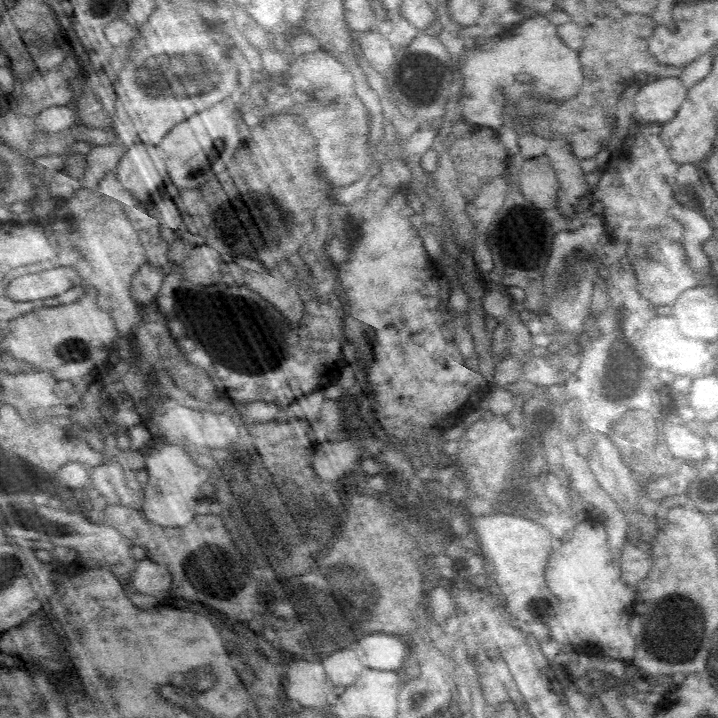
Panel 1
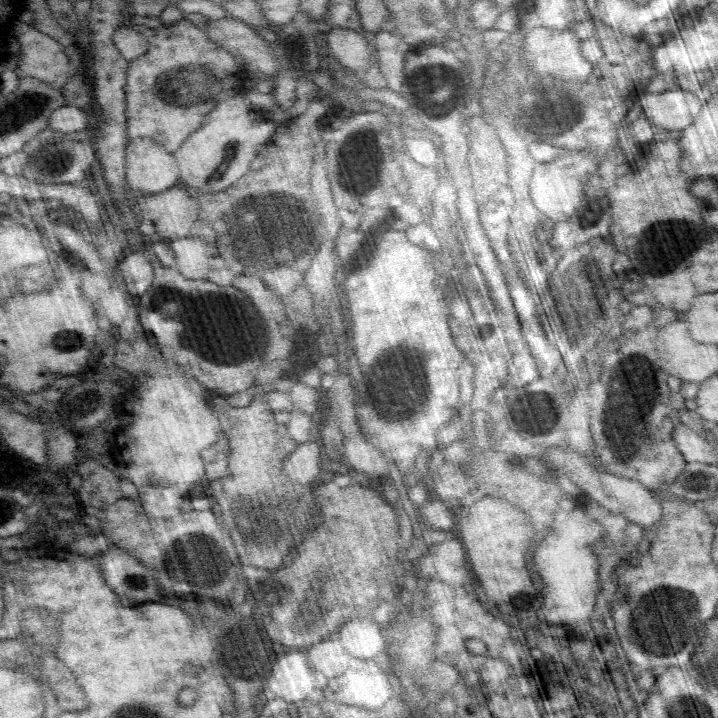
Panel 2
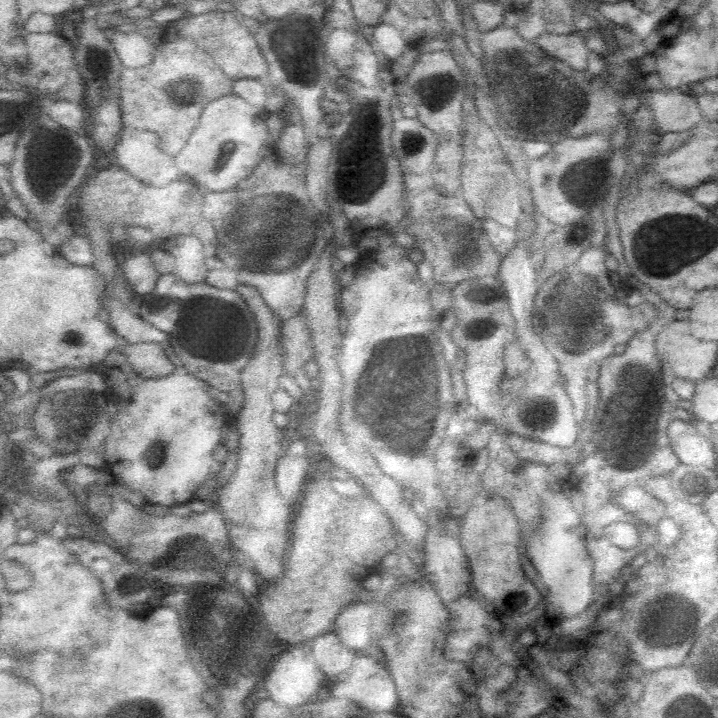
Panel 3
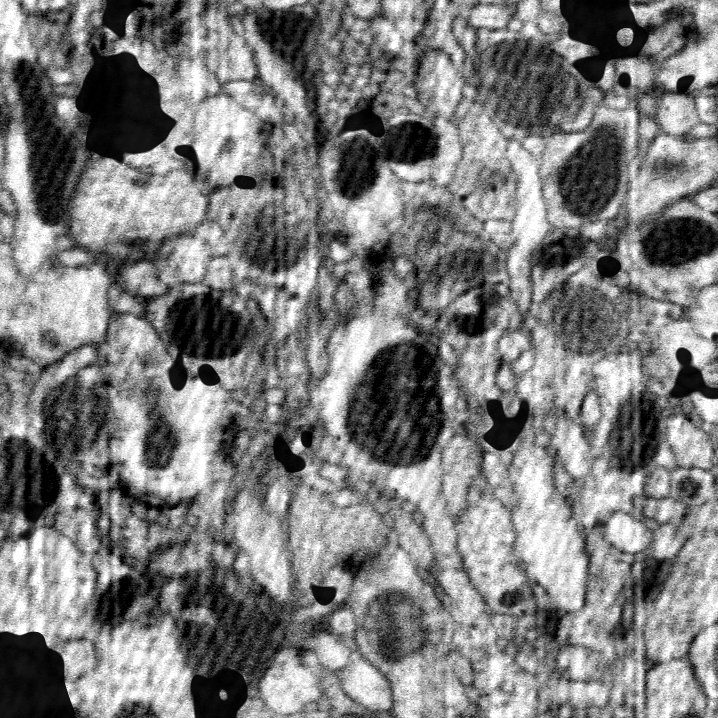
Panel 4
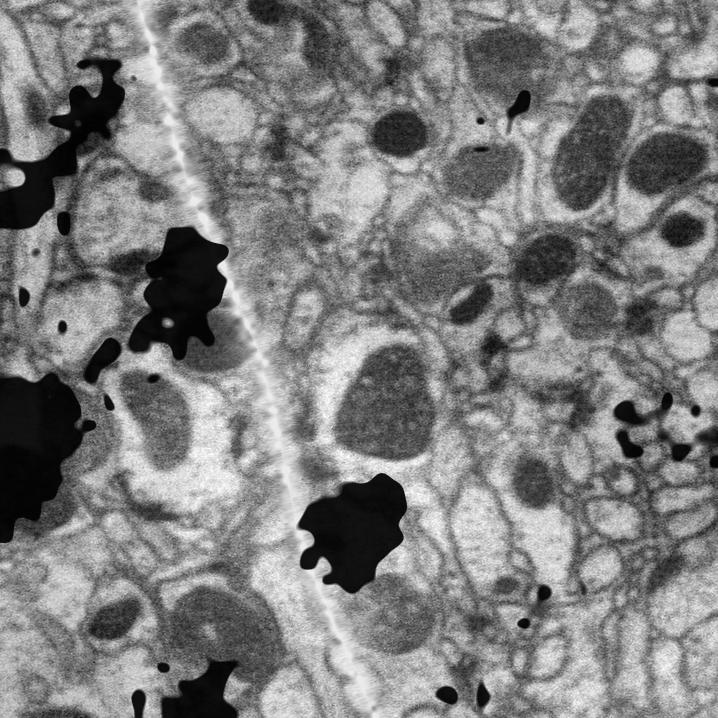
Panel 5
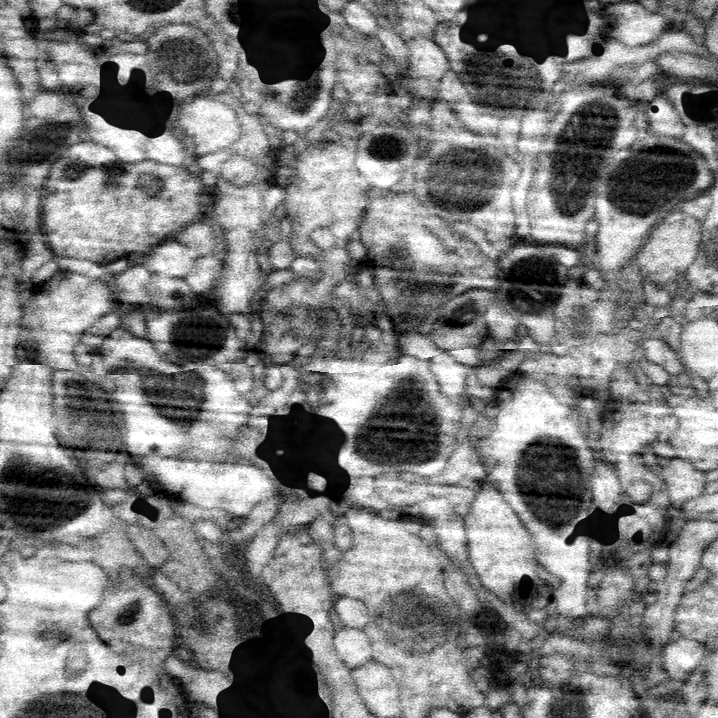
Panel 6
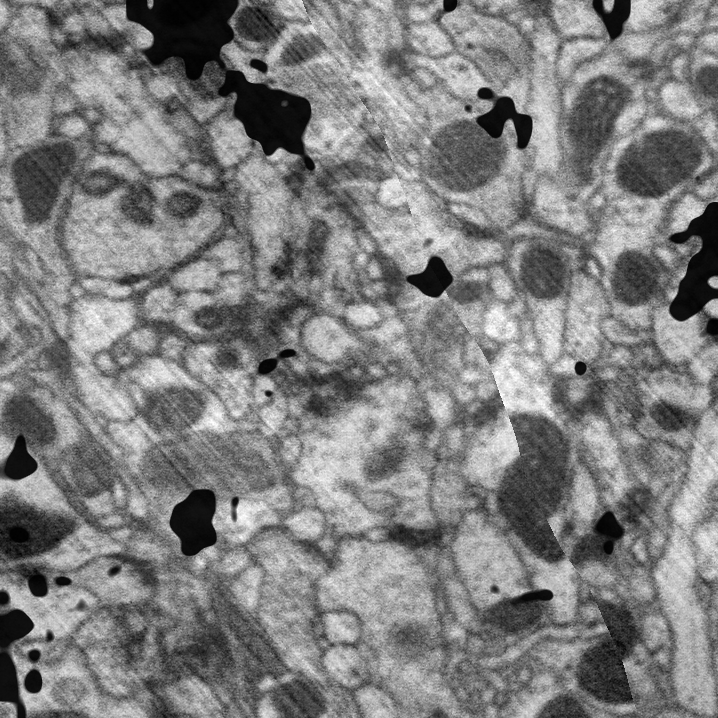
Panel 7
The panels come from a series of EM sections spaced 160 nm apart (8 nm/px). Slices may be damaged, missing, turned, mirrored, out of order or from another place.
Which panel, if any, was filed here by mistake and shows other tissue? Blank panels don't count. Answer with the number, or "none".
none

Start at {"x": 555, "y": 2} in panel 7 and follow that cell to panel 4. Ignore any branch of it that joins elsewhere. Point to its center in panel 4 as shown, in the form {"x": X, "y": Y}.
{"x": 576, "y": 47}

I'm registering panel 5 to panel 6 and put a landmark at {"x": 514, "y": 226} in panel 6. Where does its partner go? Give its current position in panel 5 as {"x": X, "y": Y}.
{"x": 526, "y": 213}

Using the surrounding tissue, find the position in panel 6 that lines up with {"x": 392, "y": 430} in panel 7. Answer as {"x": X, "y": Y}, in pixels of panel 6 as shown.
{"x": 399, "y": 410}

